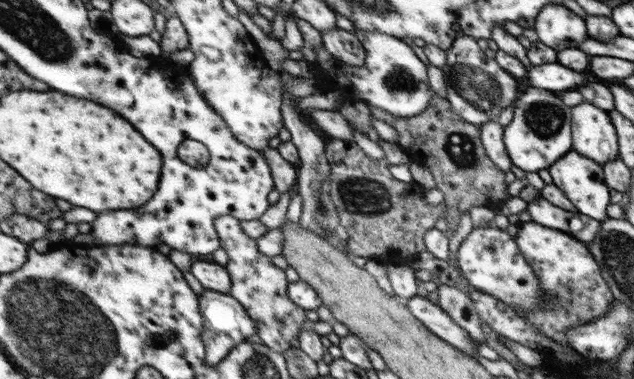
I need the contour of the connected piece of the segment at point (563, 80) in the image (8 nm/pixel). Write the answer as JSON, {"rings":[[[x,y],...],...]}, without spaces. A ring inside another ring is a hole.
{"rings":[[[560,63],[532,66],[527,70],[526,85],[551,92],[565,92],[576,89],[588,81],[585,72],[578,72]]]}

